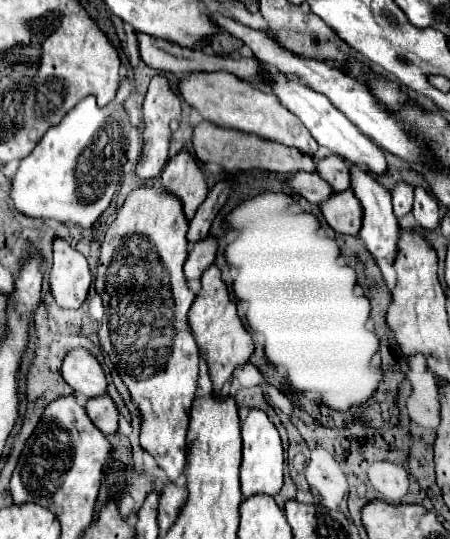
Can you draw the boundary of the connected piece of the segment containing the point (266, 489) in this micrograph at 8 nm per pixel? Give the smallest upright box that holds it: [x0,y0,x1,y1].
[241,410,283,500]

